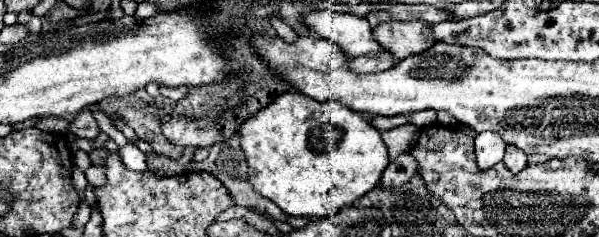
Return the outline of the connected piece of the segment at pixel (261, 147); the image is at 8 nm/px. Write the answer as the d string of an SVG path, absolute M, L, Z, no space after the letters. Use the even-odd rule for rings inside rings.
M300 92L280 94L260 112L246 118L236 132L240 132L240 146L248 162L248 182L260 196L272 200L290 216L324 218L342 206L354 204L380 182L388 166L388 150L380 132L360 112L340 102L316 102Z

